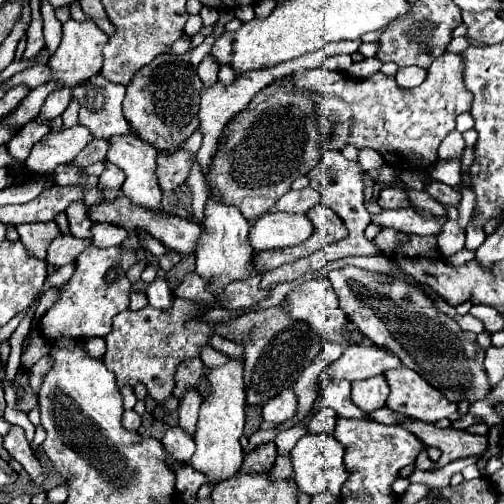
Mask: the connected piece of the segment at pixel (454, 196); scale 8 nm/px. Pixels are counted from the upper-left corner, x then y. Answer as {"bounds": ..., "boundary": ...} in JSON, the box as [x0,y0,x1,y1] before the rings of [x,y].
{"bounds":[426,180,460,208],"boundary":[[[432,180],[430,184],[428,184],[428,190],[426,190],[434,200],[438,200],[438,202],[442,202],[442,204],[446,204],[446,206],[454,206],[454,208],[458,208],[460,206],[460,192],[456,192],[456,190],[452,190],[450,186],[446,186],[446,184],[442,184],[442,182],[436,182],[436,180]]]}

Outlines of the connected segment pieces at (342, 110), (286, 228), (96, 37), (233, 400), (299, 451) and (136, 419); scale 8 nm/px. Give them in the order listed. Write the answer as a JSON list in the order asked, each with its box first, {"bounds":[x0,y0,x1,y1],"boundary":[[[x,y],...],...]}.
[{"bounds":[288,52,472,168],"boundary":[[[446,52],[428,68],[426,80],[412,88],[398,88],[394,78],[382,72],[356,80],[326,68],[302,70],[288,76],[294,88],[308,92],[316,102],[318,132],[324,136],[324,150],[342,150],[346,144],[376,150],[390,166],[430,168],[438,160],[440,142],[454,130],[456,116],[472,106],[472,92],[464,86],[464,58]]]},{"bounds":[248,212,312,250],"boundary":[[[266,212],[252,226],[248,242],[254,250],[274,250],[296,246],[304,242],[312,232],[312,224],[306,214]]]},{"bounds":[46,20,108,88],"boundary":[[[68,20],[68,22],[64,22],[62,24],[62,42],[56,48],[56,52],[50,56],[50,60],[46,62],[46,66],[52,72],[52,80],[58,80],[62,84],[60,88],[74,88],[82,80],[100,72],[104,40],[108,40],[108,36],[92,20],[86,20],[86,22]]]},{"bounds":[192,360,244,482],"boundary":[[[228,360],[222,368],[210,370],[210,394],[200,406],[200,420],[198,428],[194,434],[196,442],[196,454],[192,456],[192,466],[206,474],[212,482],[222,482],[226,478],[232,478],[240,466],[242,466],[242,446],[240,446],[240,436],[244,430],[244,380],[242,380],[242,370],[244,364],[236,360]]]},{"bounds":[290,434,348,496],"boundary":[[[304,434],[296,446],[290,452],[290,460],[292,460],[292,468],[294,468],[294,482],[298,484],[298,488],[310,496],[320,494],[324,490],[332,492],[334,496],[340,496],[340,488],[344,484],[344,480],[348,478],[346,470],[344,470],[344,448],[342,444],[332,436],[332,434]]]},{"bounds":[122,410,142,430],"boundary":[[[126,410],[124,412],[124,416],[122,416],[122,426],[126,428],[126,430],[138,430],[140,428],[140,424],[142,424],[142,420],[140,420],[140,416],[134,412],[134,410]]]}]

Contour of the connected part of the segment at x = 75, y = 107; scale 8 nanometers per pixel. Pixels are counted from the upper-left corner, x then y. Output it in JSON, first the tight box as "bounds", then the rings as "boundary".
{"bounds":[61,100,80,130],"boundary":[[[71,100],[70,104],[66,108],[66,110],[61,115],[63,120],[62,130],[70,128],[78,124],[78,111],[80,109],[80,105],[76,100]]]}

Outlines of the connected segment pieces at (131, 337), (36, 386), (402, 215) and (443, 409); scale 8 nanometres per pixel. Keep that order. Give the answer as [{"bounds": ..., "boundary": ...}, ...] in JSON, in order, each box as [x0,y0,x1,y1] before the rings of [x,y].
[{"bounds":[102,298,218,404],"boundary":[[[174,298],[172,304],[168,312],[152,306],[142,308],[138,312],[120,312],[112,320],[110,334],[104,338],[106,354],[102,360],[106,368],[114,372],[118,388],[122,390],[124,386],[134,388],[136,384],[144,384],[148,388],[150,398],[158,404],[172,396],[172,390],[176,386],[176,368],[184,360],[200,356],[202,348],[210,344],[210,336],[216,332],[218,326],[218,322],[204,320],[206,310],[200,310],[196,302]]]},{"bounds":[29,356,52,393],"boundary":[[[46,356],[42,360],[38,360],[32,368],[29,369],[29,384],[30,387],[38,393],[44,376],[48,373],[48,368],[52,366],[52,360],[48,360]]]},{"bounds":[372,208,446,236],"boundary":[[[412,208],[382,210],[380,214],[372,216],[372,224],[380,226],[380,228],[392,226],[396,230],[402,230],[402,232],[408,232],[408,234],[412,232],[412,234],[418,234],[418,236],[438,236],[442,232],[444,222],[446,222],[446,216],[426,220],[418,212],[414,212]]]},{"bounds":[382,368,456,422],"boundary":[[[394,368],[382,372],[390,386],[388,408],[406,416],[412,416],[422,422],[436,422],[456,412],[456,404],[448,404],[448,400],[436,392],[422,376],[412,372],[410,368]]]}]

